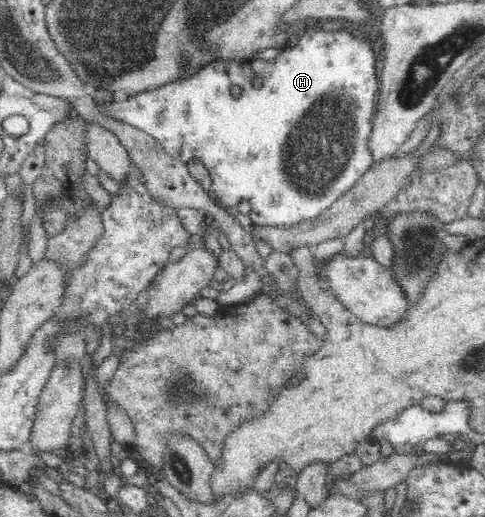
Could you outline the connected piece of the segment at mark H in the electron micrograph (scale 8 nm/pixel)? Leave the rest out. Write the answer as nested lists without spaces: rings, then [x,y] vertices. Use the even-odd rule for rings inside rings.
[[[311,24],[308,25],[308,29],[300,37],[300,41],[294,47],[280,49],[279,54],[273,60],[264,60],[263,58],[252,58],[246,62],[214,60],[186,79],[137,93],[124,101],[112,100],[109,104],[102,107],[97,106],[97,108],[104,115],[116,121],[127,123],[148,133],[148,135],[151,135],[162,144],[164,151],[168,155],[178,158],[185,164],[192,158],[200,159],[200,162],[206,166],[209,172],[211,189],[217,195],[218,204],[223,208],[234,211],[240,201],[248,201],[251,205],[249,216],[254,224],[286,227],[294,225],[296,222],[300,223],[301,221],[314,219],[324,213],[341,195],[350,191],[354,184],[358,183],[372,166],[373,159],[368,147],[368,140],[373,128],[372,115],[376,111],[376,95],[380,92],[380,88],[378,87],[378,77],[376,77],[376,68],[374,67],[376,59],[374,58],[373,43],[371,41],[347,28],[344,31],[332,31],[332,33],[312,28]],[[254,77],[261,79],[259,87],[255,87],[251,83],[251,78]],[[234,85],[242,89],[240,97],[232,95],[232,87]]]

